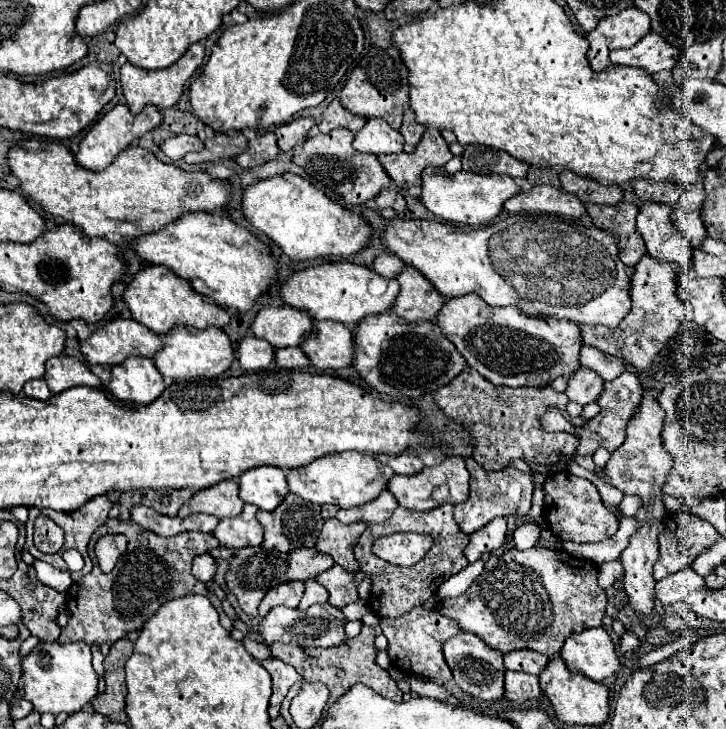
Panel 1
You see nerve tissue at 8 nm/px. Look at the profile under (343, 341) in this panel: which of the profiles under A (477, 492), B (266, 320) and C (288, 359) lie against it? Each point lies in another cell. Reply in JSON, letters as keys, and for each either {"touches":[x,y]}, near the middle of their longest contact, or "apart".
{"A":"apart","B":{"touches":[308,334]},"C":{"touches":[305,354]}}

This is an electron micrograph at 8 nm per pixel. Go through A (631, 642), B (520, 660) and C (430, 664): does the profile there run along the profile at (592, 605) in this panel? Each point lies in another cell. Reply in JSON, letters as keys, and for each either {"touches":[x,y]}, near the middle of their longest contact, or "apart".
{"A":"apart","B":{"touches":[529,649]},"C":{"touches":[448,618]}}

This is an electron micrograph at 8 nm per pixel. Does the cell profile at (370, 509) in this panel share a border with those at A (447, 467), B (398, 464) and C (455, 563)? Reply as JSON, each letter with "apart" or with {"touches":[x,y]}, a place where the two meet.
{"A":{"touches":[393,496]},"B":"apart","C":{"touches":[386,519]}}

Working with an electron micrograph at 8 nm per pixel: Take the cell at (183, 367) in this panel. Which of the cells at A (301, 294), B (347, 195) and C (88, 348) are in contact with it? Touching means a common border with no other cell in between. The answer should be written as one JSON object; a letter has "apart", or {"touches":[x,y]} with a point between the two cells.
{"A":"apart","B":"apart","C":{"touches":[161,348]}}

